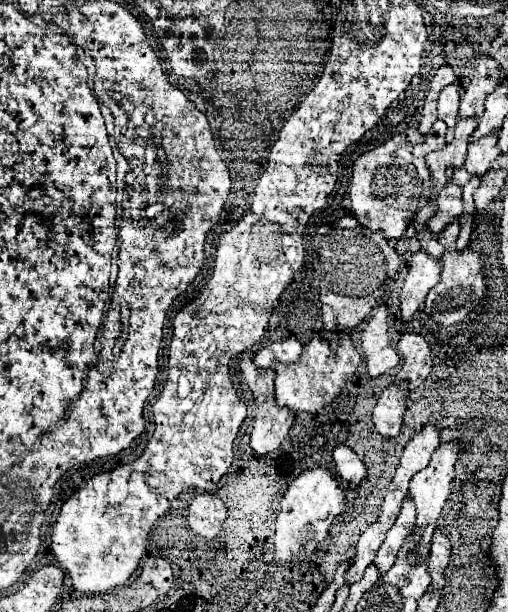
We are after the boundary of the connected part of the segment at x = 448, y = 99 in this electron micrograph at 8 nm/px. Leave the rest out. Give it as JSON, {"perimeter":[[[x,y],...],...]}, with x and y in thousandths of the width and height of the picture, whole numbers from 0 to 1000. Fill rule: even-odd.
{"perimeter":[[[878,139],[866,149],[866,162],[862,162],[862,191],[882,204],[882,211],[894,211],[898,201],[898,188],[902,188],[902,145],[898,139]]]}

